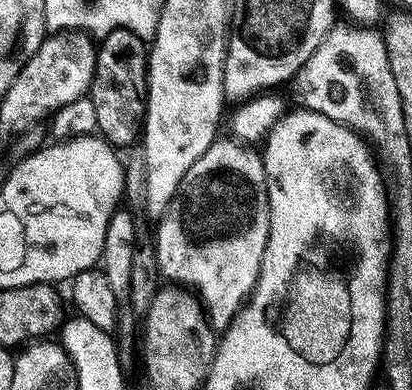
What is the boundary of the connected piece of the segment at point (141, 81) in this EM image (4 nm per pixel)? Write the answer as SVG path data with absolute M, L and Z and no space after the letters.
M108 30L102 35L103 43L98 43L95 52L95 71L89 91L89 101L94 114L94 125L99 130L104 142L110 142L112 147L127 146L138 139L141 134L143 115L147 112L147 56L149 46L144 39L128 30Z

